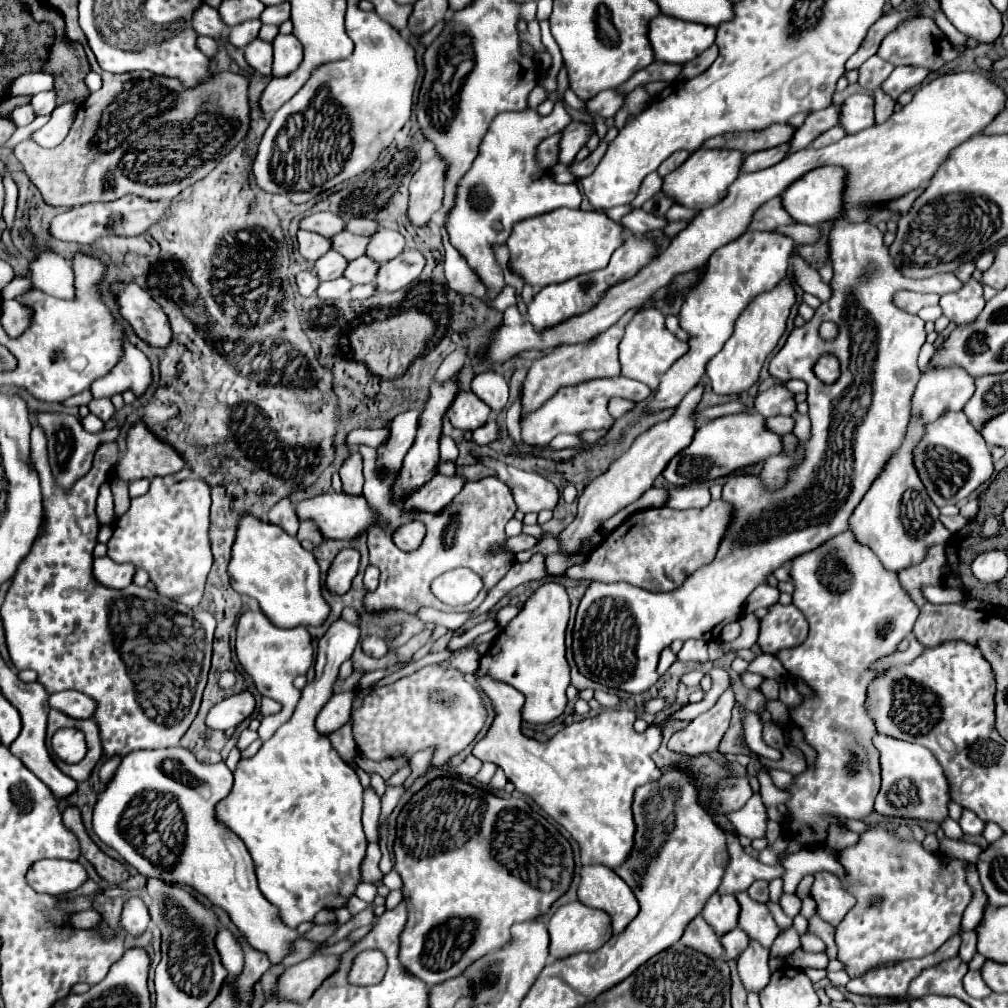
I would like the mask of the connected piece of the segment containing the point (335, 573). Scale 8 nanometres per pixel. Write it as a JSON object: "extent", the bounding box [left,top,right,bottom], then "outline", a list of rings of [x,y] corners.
{"extent":[325,548,359,594],"outline":[[[345,548],[333,560],[325,578],[325,586],[333,594],[345,594],[351,588],[351,580],[355,578],[357,570],[359,570],[359,554],[351,548]]]}

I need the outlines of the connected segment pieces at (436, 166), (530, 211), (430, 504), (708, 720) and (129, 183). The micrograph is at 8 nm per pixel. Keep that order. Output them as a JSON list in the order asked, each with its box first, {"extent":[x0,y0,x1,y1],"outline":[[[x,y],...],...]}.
[{"extent":[407,156,445,226],"outline":[[[435,156],[425,162],[411,178],[409,184],[409,210],[407,218],[413,226],[425,226],[431,216],[441,208],[443,198],[445,162]]]},{"extent":[445,66,583,298],"outline":[[[563,66],[557,74],[559,100],[555,102],[555,110],[549,116],[541,116],[531,108],[523,112],[501,112],[491,122],[481,142],[477,160],[459,182],[455,208],[449,212],[445,226],[453,246],[465,254],[469,266],[481,276],[489,298],[495,298],[507,286],[501,274],[501,266],[495,262],[491,244],[505,244],[513,224],[519,220],[541,216],[563,206],[579,208],[581,204],[583,196],[575,184],[557,184],[535,164],[535,148],[539,142],[561,132],[571,122],[571,116],[563,106],[563,94],[567,88],[569,80],[566,67]]]},{"extent":[405,472,467,512],"outline":[[[437,472],[427,484],[423,484],[419,490],[415,490],[405,508],[419,508],[419,510],[427,510],[427,512],[439,512],[443,506],[447,506],[465,486],[467,478],[453,474],[453,476],[445,476],[441,472]]]},{"extent":[667,688,735,756],"outline":[[[727,688],[727,692],[721,694],[721,698],[715,702],[711,710],[699,714],[683,730],[677,730],[667,742],[667,748],[671,752],[689,754],[689,756],[717,750],[721,738],[729,728],[733,706],[735,706],[735,698],[731,688]]]},{"extent":[15,60,247,208],"outline":[[[91,60],[91,70],[103,78],[103,86],[79,106],[67,138],[53,150],[45,150],[33,140],[25,140],[15,148],[15,158],[39,188],[45,202],[51,202],[53,206],[73,208],[89,202],[113,202],[129,194],[151,202],[171,200],[181,190],[193,186],[193,182],[205,178],[205,174],[209,174],[247,132],[247,80],[241,74],[219,72],[207,76],[195,88],[185,88],[181,80],[157,76],[153,72],[109,74],[101,70],[95,60]]]}]

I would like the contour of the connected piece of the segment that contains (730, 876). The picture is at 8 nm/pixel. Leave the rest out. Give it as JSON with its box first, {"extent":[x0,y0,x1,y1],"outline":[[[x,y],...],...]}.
{"extent":[717,828,783,894],"outline":[[[723,828],[727,834],[727,852],[729,852],[729,862],[725,866],[723,880],[719,884],[717,894],[739,894],[747,890],[755,880],[773,880],[783,874],[781,866],[765,866],[761,864],[755,856],[749,856],[743,852],[743,846],[731,830]]]}

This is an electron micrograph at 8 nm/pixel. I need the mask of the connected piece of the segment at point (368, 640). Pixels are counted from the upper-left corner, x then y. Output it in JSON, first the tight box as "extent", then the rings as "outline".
{"extent":[361,636,389,658],"outline":[[[365,636],[365,638],[361,640],[361,648],[363,648],[363,652],[365,652],[367,656],[373,656],[373,658],[381,658],[381,656],[385,656],[387,650],[389,650],[387,642],[385,642],[383,638],[379,638],[379,636]]]}

